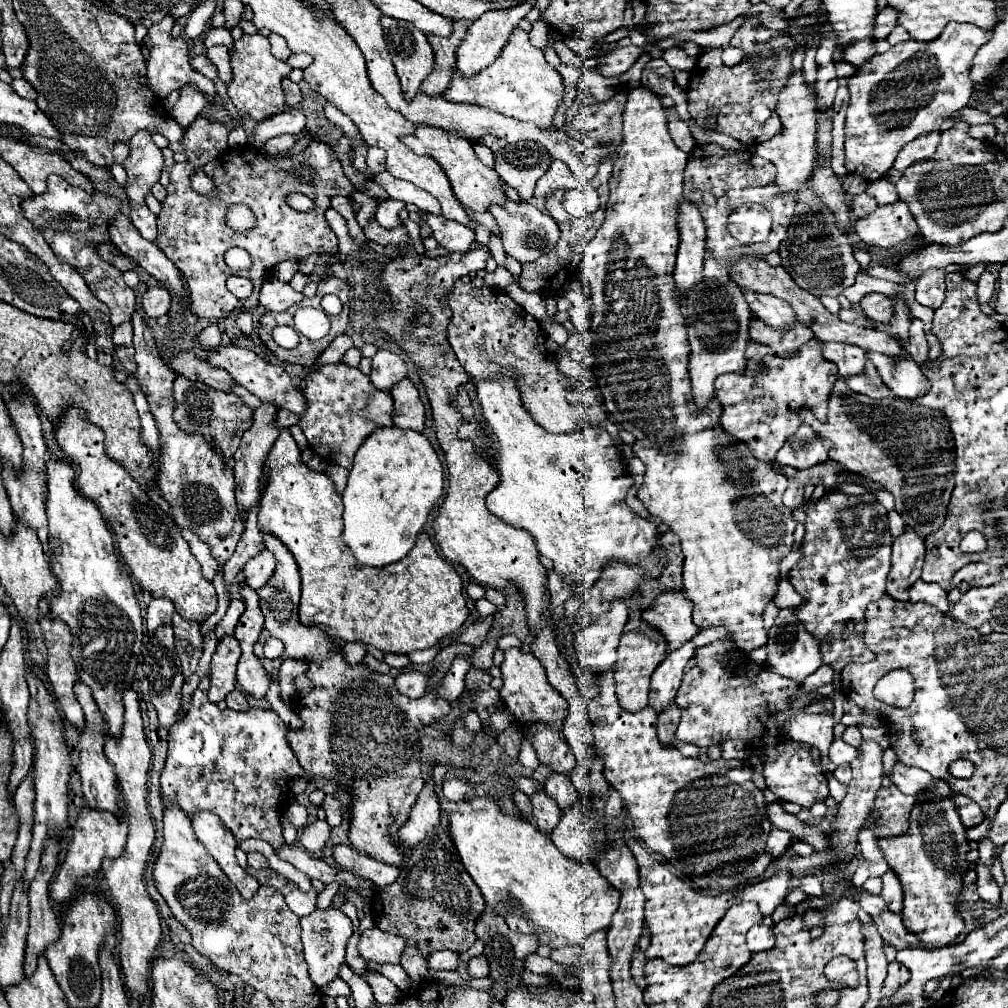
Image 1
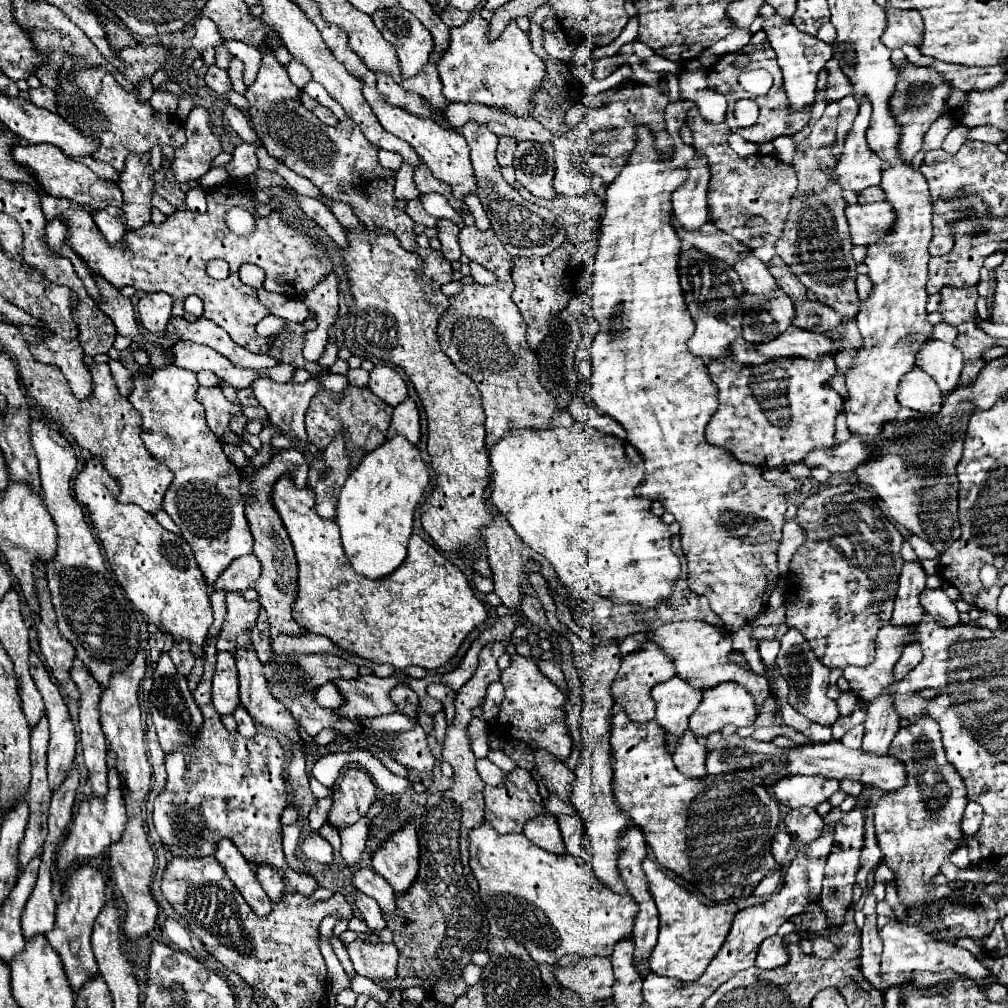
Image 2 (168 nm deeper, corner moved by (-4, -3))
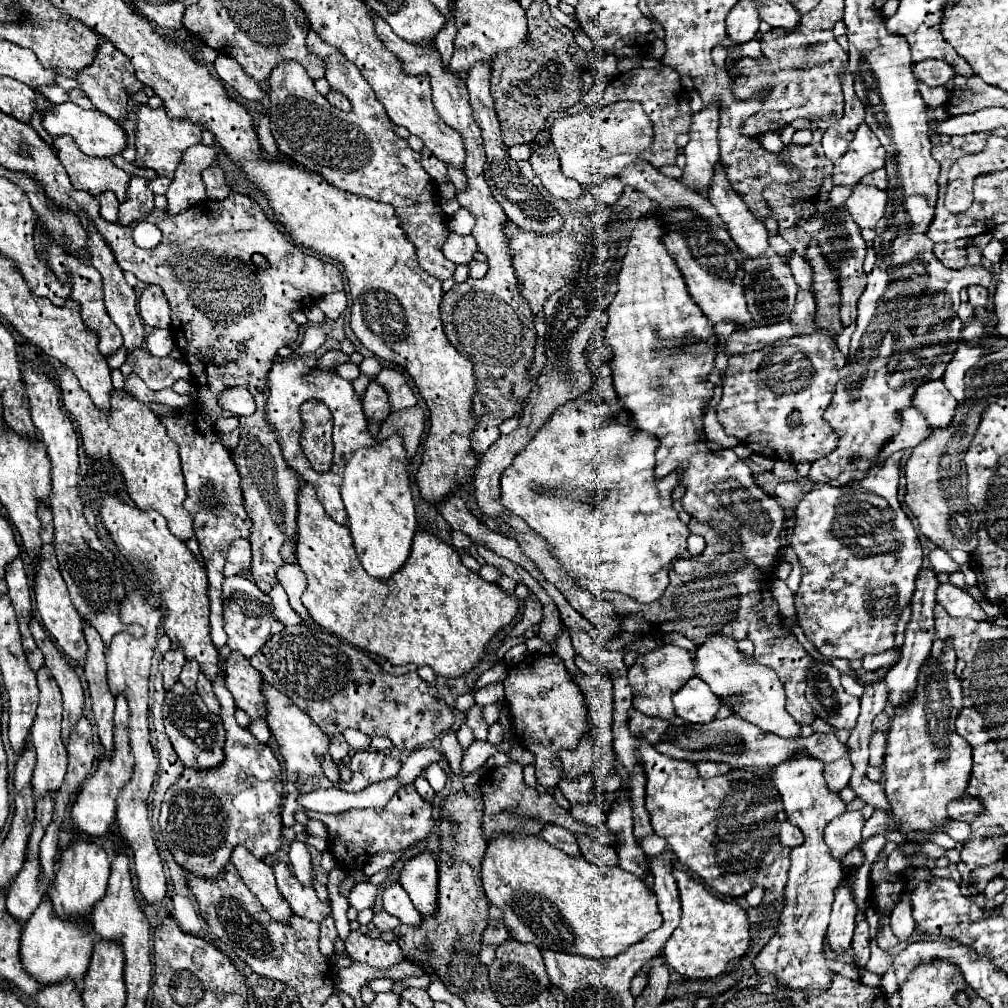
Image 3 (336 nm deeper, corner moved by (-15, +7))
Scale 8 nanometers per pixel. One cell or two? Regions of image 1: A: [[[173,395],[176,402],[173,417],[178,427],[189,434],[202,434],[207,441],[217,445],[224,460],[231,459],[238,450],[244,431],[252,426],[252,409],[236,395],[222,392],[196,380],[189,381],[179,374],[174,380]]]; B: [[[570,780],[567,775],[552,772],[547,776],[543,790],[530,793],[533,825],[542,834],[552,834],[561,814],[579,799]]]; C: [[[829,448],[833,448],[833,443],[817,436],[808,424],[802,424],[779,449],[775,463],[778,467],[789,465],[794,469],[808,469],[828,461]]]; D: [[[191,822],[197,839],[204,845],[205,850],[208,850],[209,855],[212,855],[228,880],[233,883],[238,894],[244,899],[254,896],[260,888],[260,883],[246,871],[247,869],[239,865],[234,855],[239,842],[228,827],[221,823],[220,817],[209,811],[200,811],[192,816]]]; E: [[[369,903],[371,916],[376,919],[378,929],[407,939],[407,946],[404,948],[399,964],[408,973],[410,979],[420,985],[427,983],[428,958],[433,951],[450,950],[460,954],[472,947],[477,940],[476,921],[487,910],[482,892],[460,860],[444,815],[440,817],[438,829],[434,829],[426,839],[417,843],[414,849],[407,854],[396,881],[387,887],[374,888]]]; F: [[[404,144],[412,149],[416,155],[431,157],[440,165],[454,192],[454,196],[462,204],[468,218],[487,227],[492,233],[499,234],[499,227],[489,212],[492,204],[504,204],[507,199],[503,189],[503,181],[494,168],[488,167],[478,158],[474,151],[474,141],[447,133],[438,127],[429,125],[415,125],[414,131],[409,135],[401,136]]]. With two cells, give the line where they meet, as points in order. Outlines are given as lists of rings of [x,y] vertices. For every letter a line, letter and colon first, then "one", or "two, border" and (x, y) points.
A: one
B: two, border (543, 790), (555, 802), (561, 813)
C: one
D: one
E: one
F: two, border (463, 206), (480, 212), (483, 210), (488, 211)

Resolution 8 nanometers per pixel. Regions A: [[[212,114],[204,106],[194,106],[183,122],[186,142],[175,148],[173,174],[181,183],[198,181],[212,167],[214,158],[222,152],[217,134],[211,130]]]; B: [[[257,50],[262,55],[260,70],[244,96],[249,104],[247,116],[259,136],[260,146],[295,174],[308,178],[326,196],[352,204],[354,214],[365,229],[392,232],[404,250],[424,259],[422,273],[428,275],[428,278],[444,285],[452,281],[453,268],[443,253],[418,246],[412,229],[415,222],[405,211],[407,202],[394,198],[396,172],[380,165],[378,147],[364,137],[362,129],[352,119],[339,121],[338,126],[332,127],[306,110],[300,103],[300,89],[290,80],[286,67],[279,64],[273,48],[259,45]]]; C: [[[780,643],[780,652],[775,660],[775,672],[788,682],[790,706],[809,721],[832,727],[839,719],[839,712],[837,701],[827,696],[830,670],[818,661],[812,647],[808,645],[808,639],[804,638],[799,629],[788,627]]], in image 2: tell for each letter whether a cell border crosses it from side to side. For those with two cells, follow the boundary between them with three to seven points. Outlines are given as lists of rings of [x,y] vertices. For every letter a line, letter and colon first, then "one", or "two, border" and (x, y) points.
A: one
B: one
C: one

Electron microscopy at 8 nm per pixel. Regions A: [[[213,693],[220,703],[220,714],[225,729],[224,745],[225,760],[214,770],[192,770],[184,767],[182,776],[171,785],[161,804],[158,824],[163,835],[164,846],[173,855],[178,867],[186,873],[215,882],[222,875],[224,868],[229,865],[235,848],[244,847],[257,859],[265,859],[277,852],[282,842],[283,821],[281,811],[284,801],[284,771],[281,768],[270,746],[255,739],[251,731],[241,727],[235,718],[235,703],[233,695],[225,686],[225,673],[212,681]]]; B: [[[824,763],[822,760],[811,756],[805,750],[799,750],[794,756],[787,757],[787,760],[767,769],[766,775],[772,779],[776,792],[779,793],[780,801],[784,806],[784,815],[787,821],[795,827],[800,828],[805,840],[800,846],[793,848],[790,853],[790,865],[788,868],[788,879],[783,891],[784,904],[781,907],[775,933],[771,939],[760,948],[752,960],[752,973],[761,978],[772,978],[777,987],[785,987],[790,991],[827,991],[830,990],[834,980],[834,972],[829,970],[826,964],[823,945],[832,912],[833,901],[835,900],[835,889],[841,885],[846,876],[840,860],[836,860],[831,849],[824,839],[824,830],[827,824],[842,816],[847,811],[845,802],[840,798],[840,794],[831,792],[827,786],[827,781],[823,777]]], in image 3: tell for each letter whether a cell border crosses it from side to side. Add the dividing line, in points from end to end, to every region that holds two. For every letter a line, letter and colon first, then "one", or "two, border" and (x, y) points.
A: one
B: one

